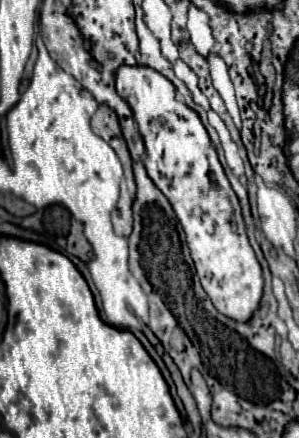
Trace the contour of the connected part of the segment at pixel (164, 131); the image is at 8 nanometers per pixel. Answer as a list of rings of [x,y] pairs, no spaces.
[[[122,65],[116,71],[116,91],[132,107],[146,143],[148,157],[144,165],[148,177],[168,197],[176,211],[206,295],[222,315],[248,321],[262,297],[262,269],[248,241],[238,197],[230,187],[198,113],[178,101],[174,85],[150,67]]]

